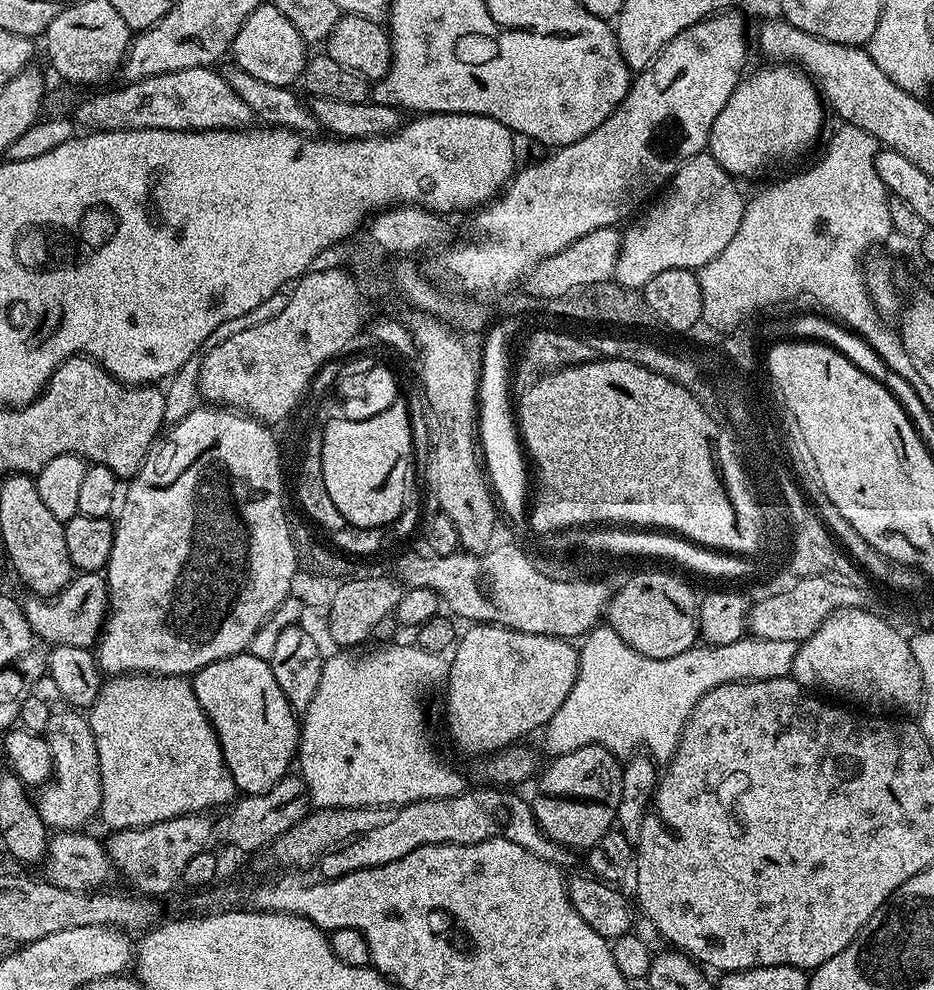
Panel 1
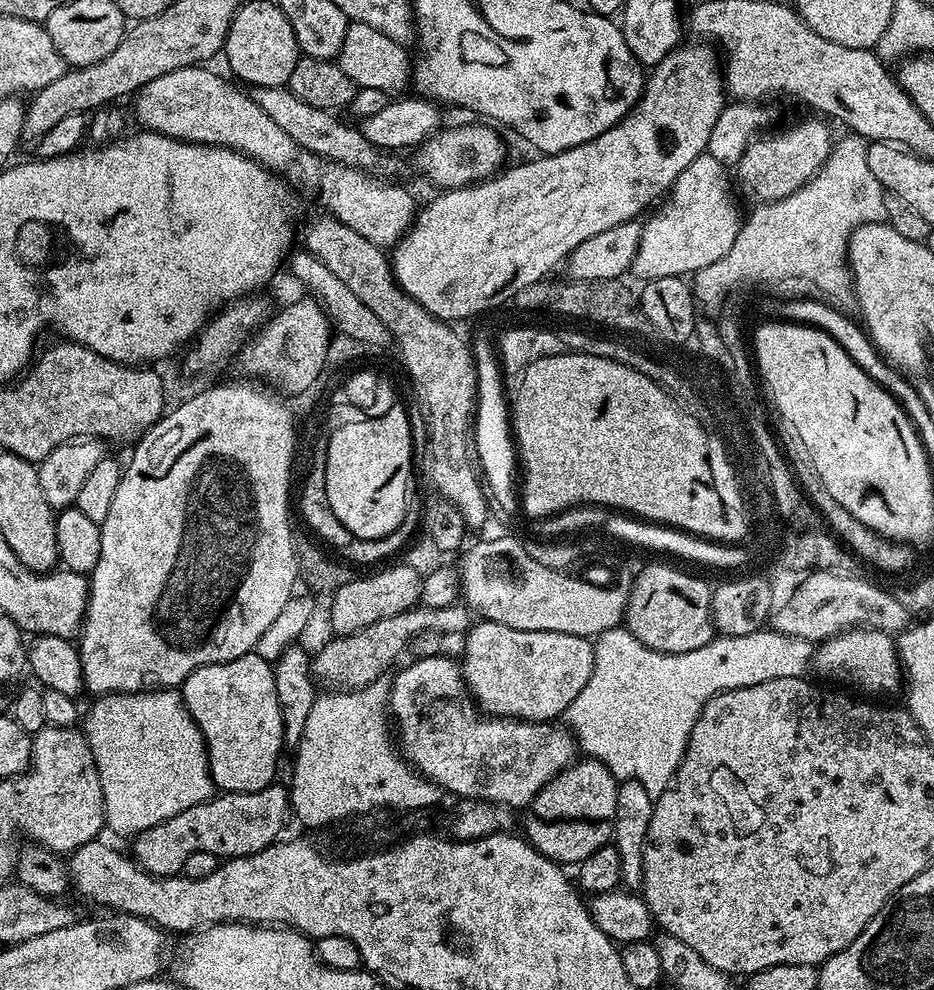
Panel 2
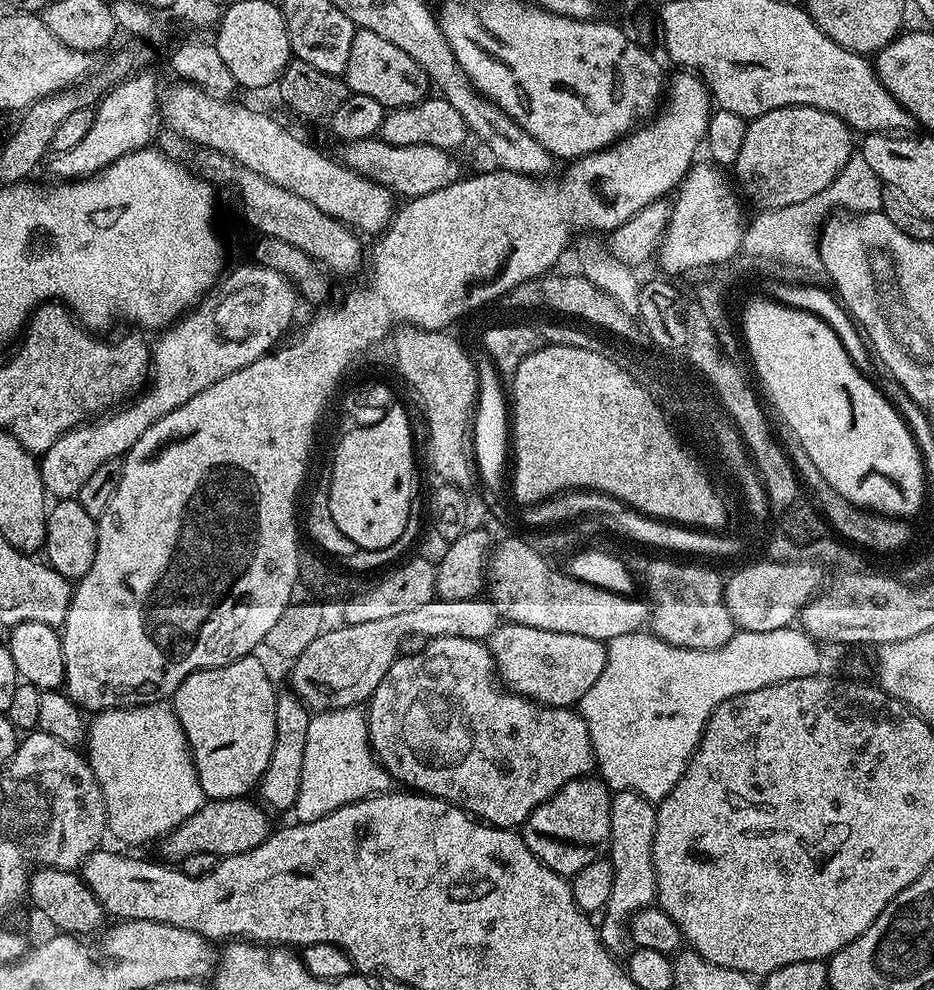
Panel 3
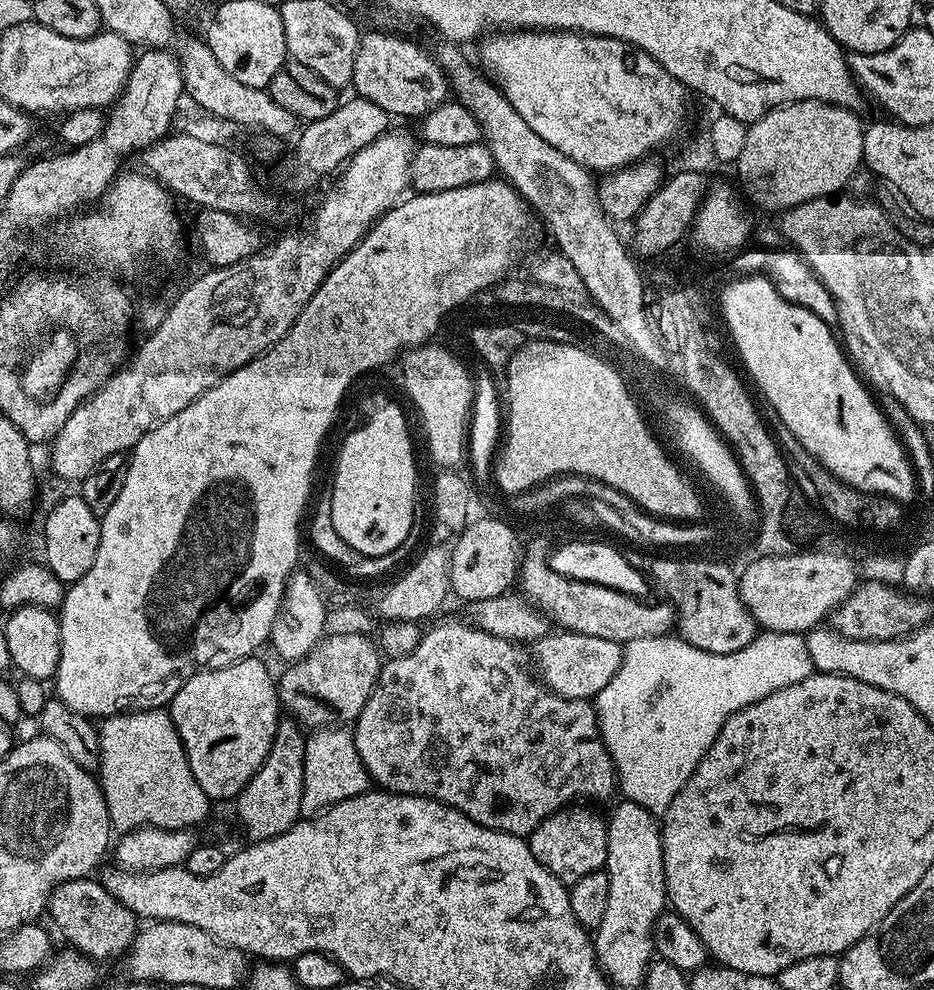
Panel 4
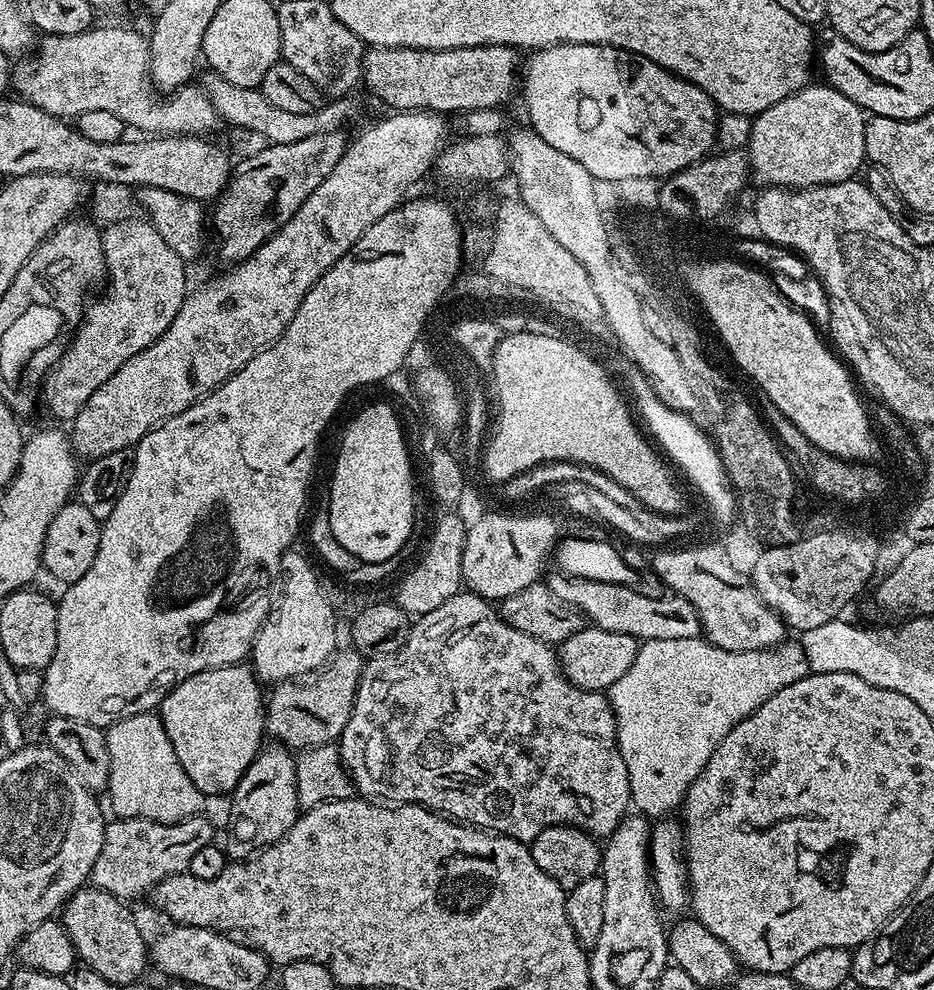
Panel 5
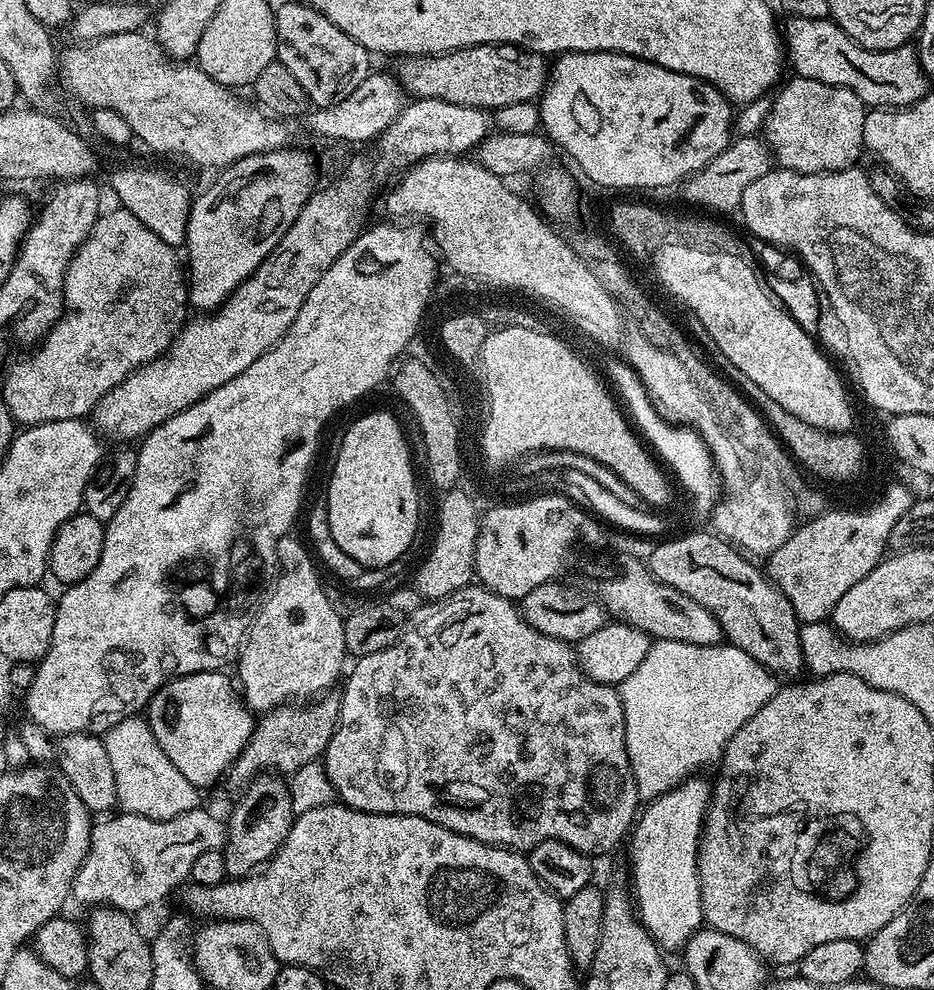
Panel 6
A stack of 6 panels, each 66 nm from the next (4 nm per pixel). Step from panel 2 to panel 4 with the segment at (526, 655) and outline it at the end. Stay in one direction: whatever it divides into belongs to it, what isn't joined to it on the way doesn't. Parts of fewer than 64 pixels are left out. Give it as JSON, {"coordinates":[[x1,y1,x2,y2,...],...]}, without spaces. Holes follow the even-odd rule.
{"coordinates":[[567,630,557,631,535,641,533,652,535,671,539,679,550,691,562,698,591,701,618,674,618,666,622,666,624,650,618,642,610,642,610,638,594,638,590,634,578,634]]}

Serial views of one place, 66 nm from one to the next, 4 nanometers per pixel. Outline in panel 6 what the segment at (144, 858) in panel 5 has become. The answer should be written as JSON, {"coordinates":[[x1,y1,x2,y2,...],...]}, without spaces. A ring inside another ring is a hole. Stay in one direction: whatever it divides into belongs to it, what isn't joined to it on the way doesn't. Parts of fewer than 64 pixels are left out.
{"coordinates":[[201,806,169,820,155,820,125,811,121,811,120,816,112,814,97,819,92,825,88,853,72,883,71,899,87,906,117,908,129,914,137,914,166,899,188,880,190,866,194,866,201,854,206,854,206,850,223,849,225,821,206,808]]}

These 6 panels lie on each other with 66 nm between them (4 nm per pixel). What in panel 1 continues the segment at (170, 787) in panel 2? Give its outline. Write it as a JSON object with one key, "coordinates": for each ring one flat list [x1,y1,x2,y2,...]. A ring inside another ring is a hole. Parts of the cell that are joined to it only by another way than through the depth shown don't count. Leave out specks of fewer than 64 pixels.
{"coordinates":[[125,674,105,679,100,693,87,713,98,746,98,766,102,774,102,802,99,819,108,830,145,828,170,818,204,814,219,804,231,805,237,799,234,778,224,764,216,730,202,710,192,689,191,679,183,676]]}

